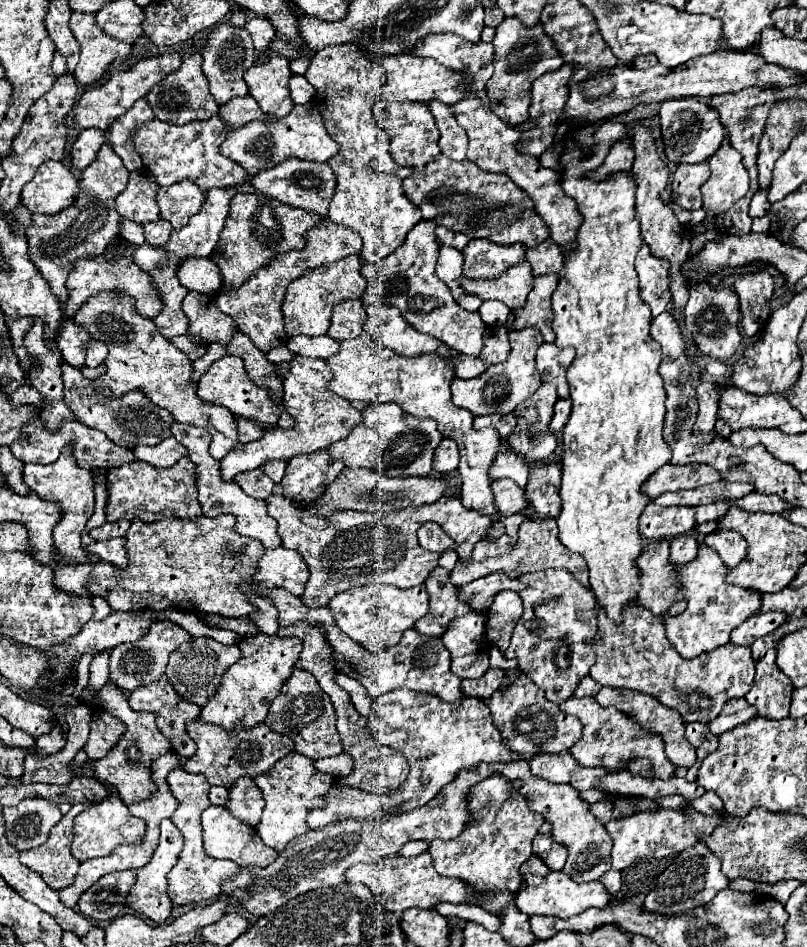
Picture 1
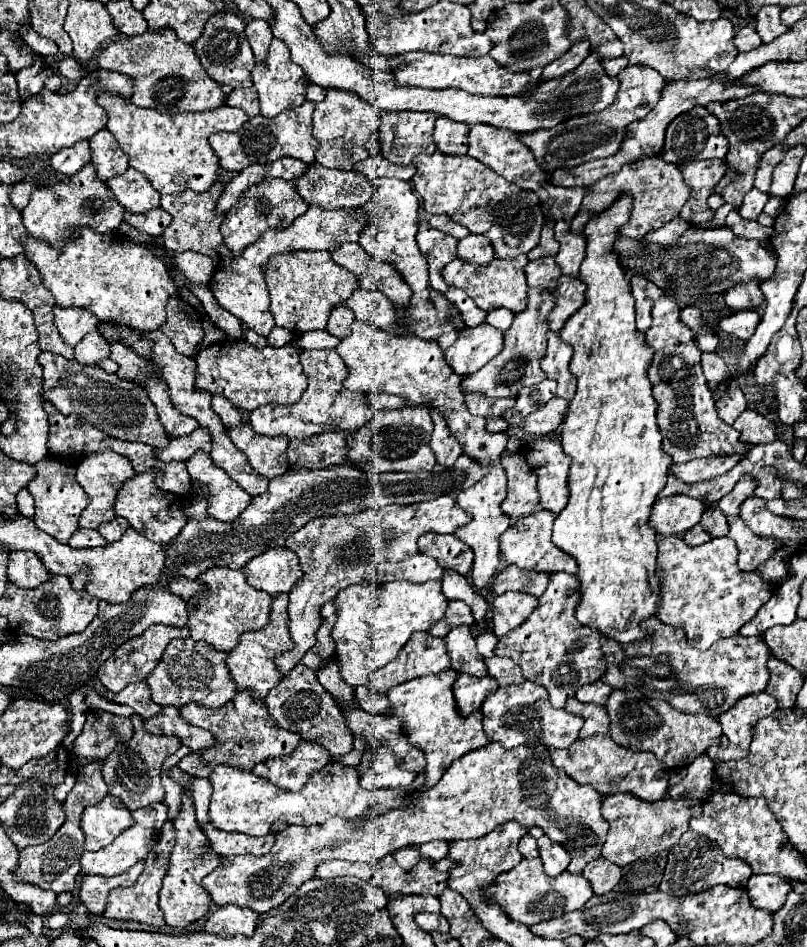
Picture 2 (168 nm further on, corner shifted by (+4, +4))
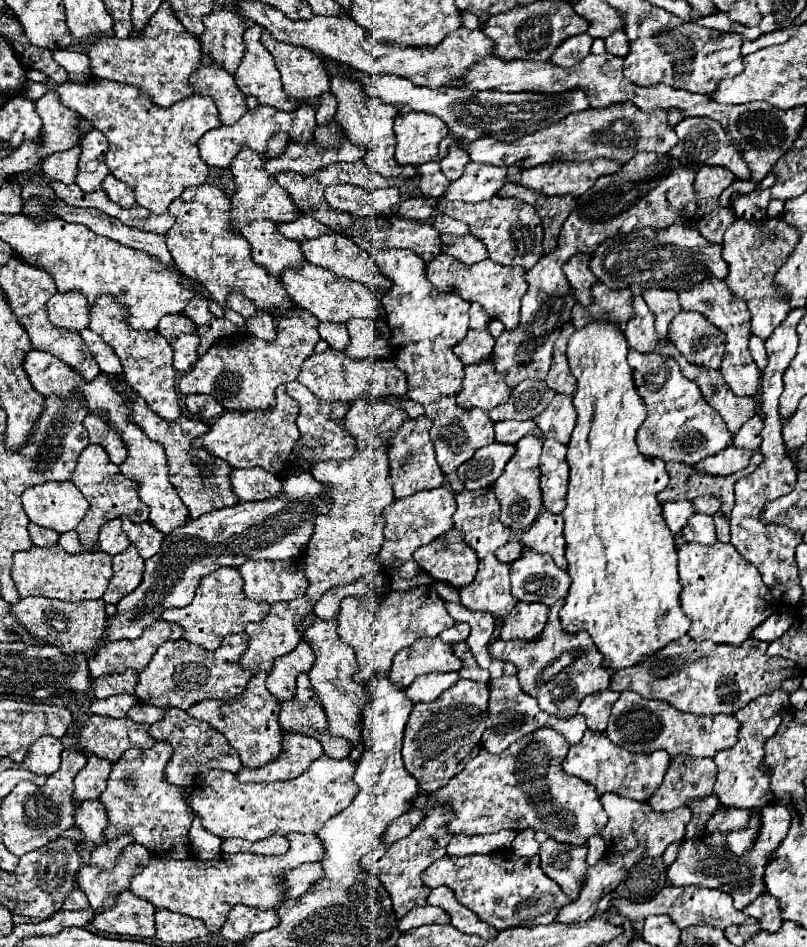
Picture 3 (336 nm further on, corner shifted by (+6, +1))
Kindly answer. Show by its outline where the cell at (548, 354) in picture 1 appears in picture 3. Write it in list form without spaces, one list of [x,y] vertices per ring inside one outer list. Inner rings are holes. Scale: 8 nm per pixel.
[[[566,323],[562,327],[562,333],[560,337],[556,339],[554,343],[554,359],[552,359],[552,367],[546,375],[546,383],[548,387],[552,387],[554,391],[558,393],[564,393],[564,395],[572,395],[576,391],[576,379],[570,371],[570,365],[568,365],[568,359],[566,359],[566,343],[570,339],[570,335],[574,333],[574,325],[572,323]]]

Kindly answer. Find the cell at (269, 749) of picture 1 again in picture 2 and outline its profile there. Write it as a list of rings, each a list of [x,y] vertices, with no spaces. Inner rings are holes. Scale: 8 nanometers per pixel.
[[[238,692],[228,704],[224,704],[222,708],[216,708],[216,710],[202,708],[198,704],[186,704],[184,708],[180,708],[180,716],[184,720],[188,720],[188,724],[192,724],[192,726],[200,726],[200,728],[212,732],[216,738],[214,746],[190,752],[188,756],[184,756],[180,760],[178,768],[188,772],[194,778],[208,778],[208,774],[214,770],[214,766],[220,766],[220,764],[228,764],[228,766],[234,766],[240,770],[252,770],[256,764],[260,764],[268,758],[276,758],[276,756],[284,756],[284,754],[292,752],[302,740],[300,736],[276,726],[276,722],[268,716],[268,710],[264,708],[264,702],[252,700],[252,696],[248,696],[248,692]]]

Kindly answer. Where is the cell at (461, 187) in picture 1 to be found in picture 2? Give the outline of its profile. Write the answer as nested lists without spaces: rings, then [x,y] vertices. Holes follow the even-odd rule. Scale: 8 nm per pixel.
[[[436,150],[434,154],[416,156],[416,160],[412,160],[412,164],[416,166],[416,174],[412,178],[412,188],[422,198],[422,208],[430,214],[448,214],[454,222],[466,226],[472,234],[484,234],[492,242],[492,246],[496,250],[496,258],[516,258],[518,254],[526,254],[528,250],[532,250],[538,244],[544,216],[540,210],[540,200],[538,200],[536,192],[518,188],[516,184],[498,176],[492,168],[484,166],[478,160],[472,160],[472,156],[468,156],[468,154],[450,156],[450,154]]]

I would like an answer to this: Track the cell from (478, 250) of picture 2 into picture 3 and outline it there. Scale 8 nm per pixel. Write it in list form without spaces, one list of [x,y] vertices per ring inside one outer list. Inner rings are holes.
[[[440,235],[440,241],[442,241],[442,253],[460,259],[466,265],[474,265],[482,259],[488,259],[486,247],[482,247],[482,241],[474,239],[474,235],[464,235],[464,237]]]

